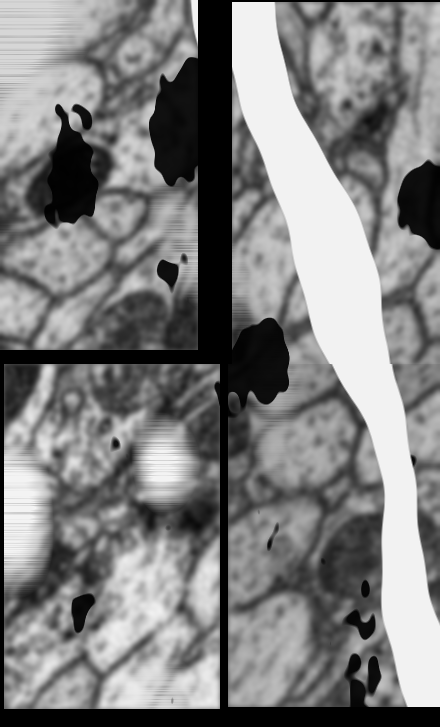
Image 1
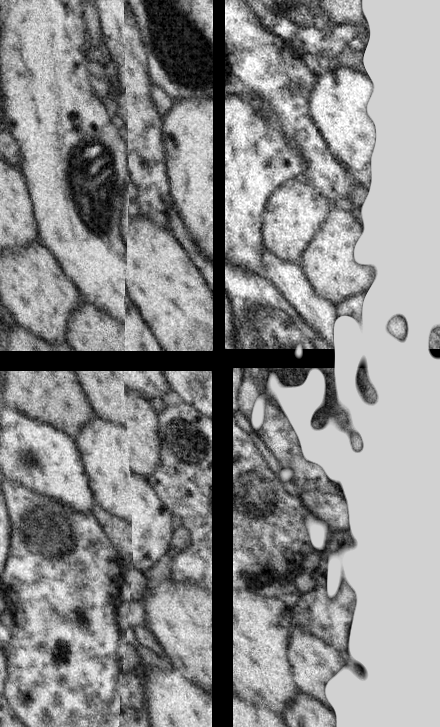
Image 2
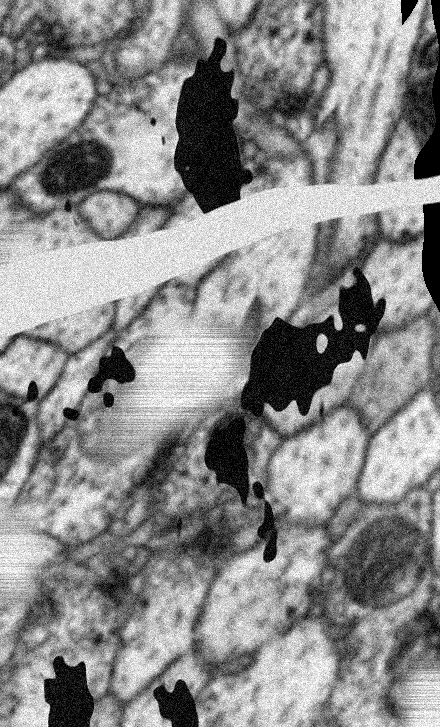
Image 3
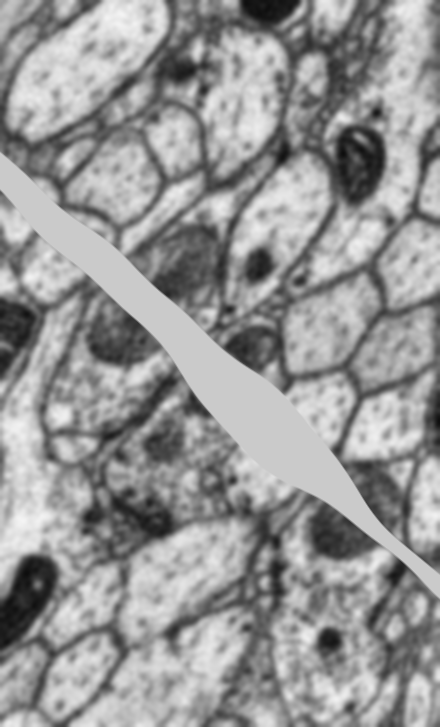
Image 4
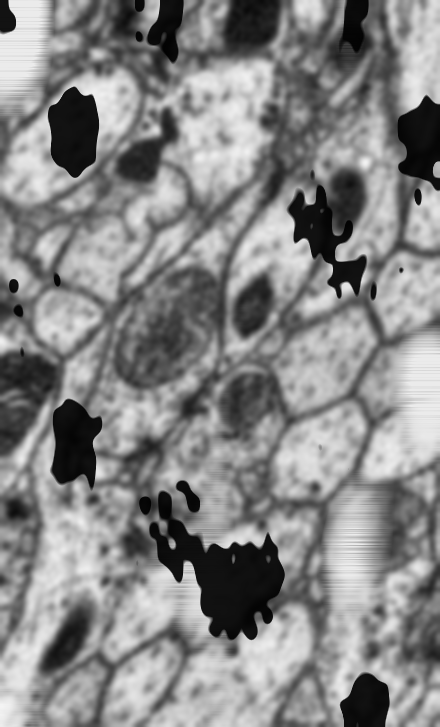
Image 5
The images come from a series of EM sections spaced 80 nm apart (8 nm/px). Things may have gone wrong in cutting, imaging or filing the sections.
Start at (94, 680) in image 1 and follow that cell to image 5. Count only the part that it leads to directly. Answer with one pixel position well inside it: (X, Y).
(75, 702)

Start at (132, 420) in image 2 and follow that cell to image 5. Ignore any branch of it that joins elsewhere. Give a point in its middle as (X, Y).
(320, 365)

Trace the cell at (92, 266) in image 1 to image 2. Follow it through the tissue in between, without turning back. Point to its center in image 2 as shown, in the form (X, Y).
(343, 260)

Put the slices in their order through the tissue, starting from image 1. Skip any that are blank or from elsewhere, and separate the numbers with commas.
1, 3, 5, 4, 2

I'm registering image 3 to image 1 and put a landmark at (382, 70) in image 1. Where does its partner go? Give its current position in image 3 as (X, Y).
(318, 46)

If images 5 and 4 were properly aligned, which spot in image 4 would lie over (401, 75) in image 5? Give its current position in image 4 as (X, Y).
(420, 49)

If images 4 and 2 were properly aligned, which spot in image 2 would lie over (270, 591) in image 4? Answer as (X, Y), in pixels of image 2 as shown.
(120, 602)

